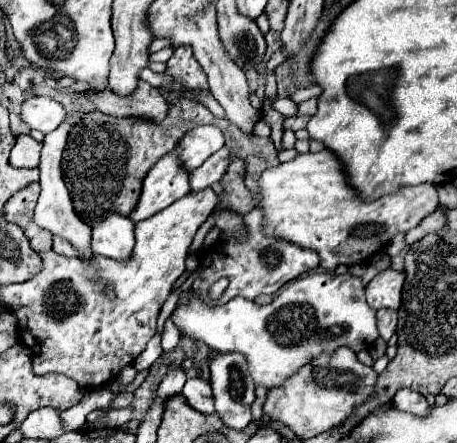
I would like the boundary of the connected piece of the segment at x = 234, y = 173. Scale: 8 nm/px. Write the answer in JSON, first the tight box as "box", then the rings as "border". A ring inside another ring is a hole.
{"box":[220,159,255,216],"border":[[[232,159],[226,175],[220,181],[223,189],[220,202],[242,216],[246,215],[248,208],[251,208],[250,211],[255,208],[252,192],[244,184],[244,167],[246,163],[242,159]]]}

